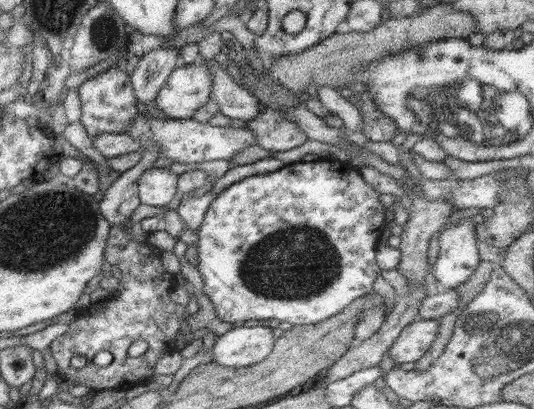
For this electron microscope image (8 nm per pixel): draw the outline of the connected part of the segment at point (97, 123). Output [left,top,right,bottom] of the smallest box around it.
[79,66,138,141]

